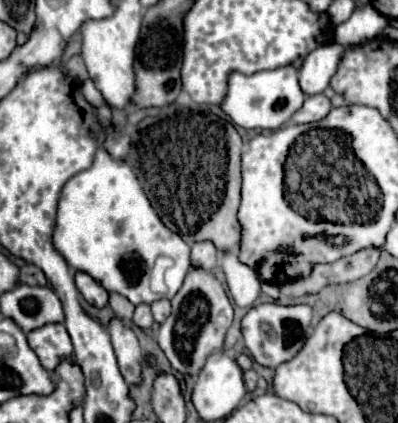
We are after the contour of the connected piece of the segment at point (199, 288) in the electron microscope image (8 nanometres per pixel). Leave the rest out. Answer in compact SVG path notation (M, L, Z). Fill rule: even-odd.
M190 269L184 279L184 285L172 297L172 313L160 325L156 343L180 375L196 377L200 375L208 355L224 349L224 337L232 325L232 317L234 309L220 281L208 271Z

